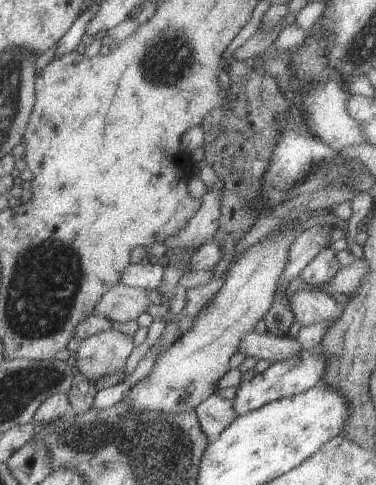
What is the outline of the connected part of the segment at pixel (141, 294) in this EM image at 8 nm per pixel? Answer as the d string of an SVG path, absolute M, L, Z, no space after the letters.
M120 282L102 295L98 304L94 306L93 314L112 322L136 321L148 308L150 301L146 291L142 287L124 286Z

